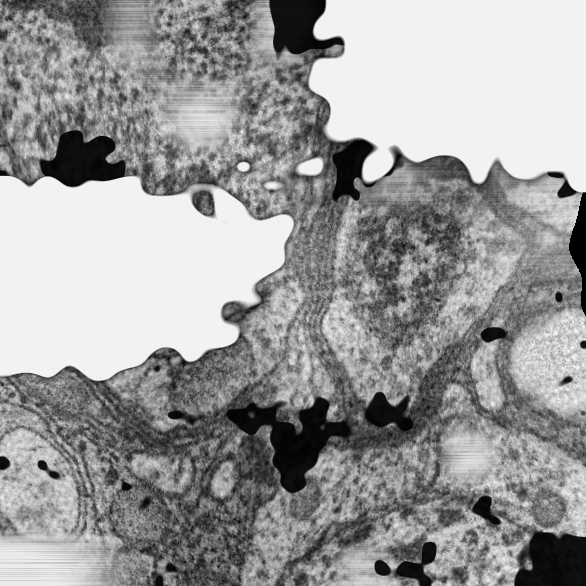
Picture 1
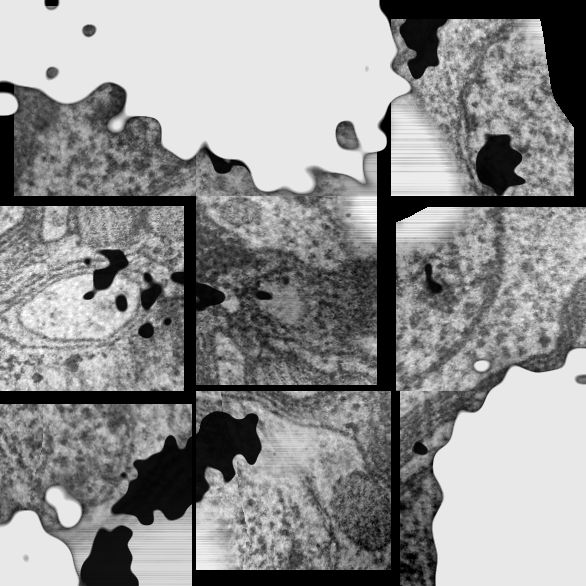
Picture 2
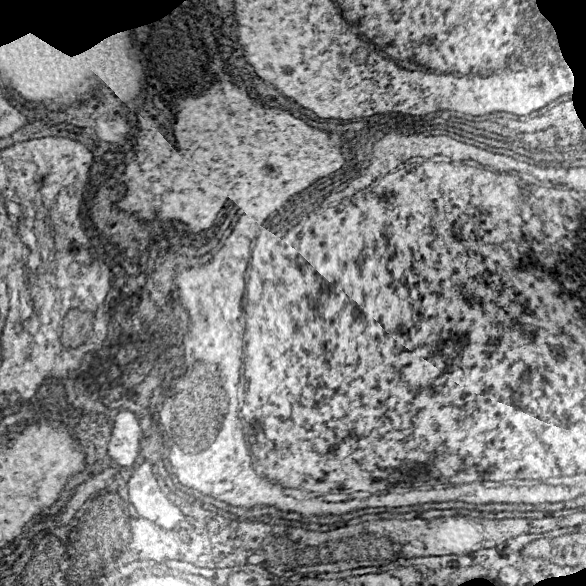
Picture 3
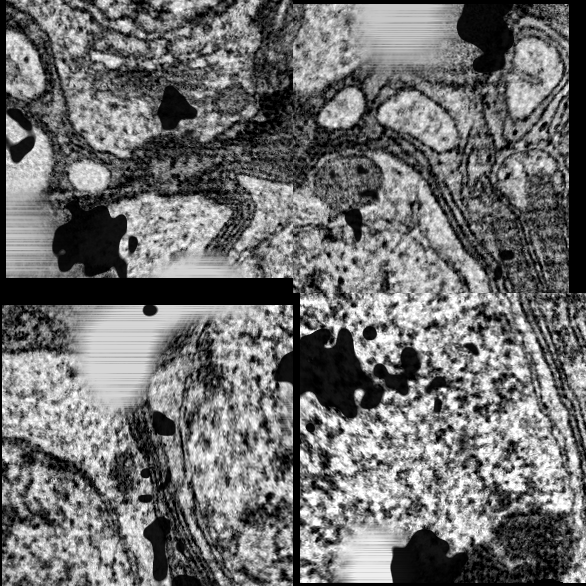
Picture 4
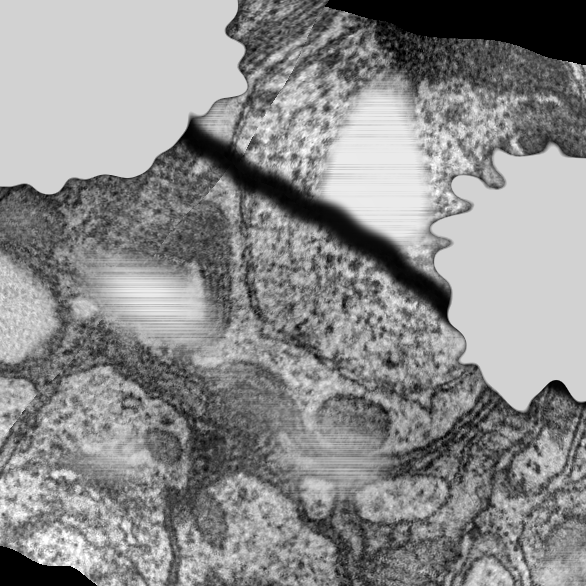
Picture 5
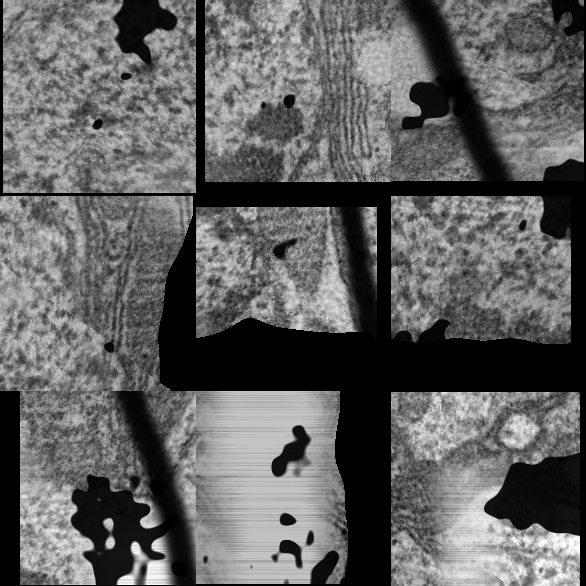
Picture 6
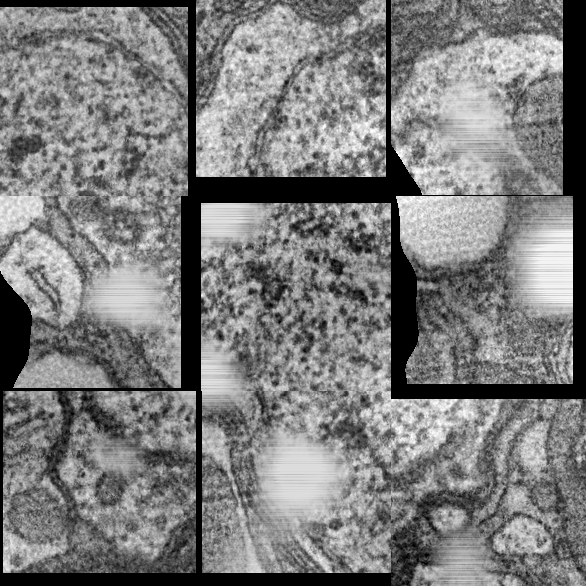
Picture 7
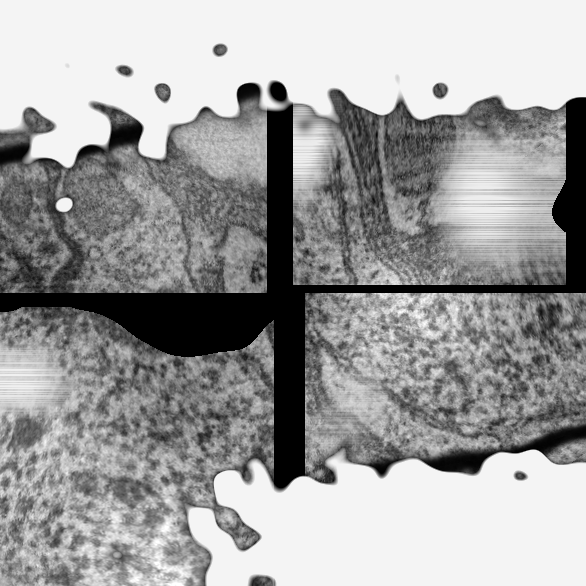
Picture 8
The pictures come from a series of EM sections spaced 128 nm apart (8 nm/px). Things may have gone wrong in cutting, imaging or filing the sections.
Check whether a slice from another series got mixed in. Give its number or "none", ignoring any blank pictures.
none

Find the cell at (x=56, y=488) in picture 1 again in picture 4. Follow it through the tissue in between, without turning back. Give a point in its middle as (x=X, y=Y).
(x=539, y=71)

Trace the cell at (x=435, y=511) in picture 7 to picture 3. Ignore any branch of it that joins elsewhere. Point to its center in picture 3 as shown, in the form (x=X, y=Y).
(x=125, y=448)

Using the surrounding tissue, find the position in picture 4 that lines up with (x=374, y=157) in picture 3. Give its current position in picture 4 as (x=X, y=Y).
(x=169, y=385)

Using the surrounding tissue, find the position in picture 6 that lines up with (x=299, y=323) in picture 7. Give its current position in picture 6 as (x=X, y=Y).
(x=525, y=246)

